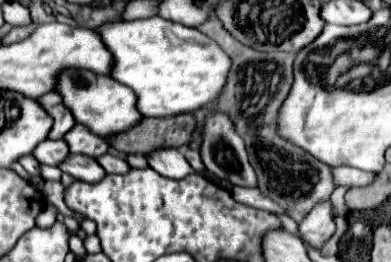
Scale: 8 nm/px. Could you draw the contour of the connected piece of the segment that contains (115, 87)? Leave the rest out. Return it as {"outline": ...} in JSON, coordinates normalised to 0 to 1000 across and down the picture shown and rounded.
{"outline":[[[225,267],[159,275],[148,298],[143,351],[159,359],[164,397],[184,420],[189,450],[261,527],[281,527],[286,511],[317,511],[317,496],[332,496],[338,481],[348,481],[348,466],[358,466],[358,450],[368,450],[348,420],[348,359],[338,336]]]}

